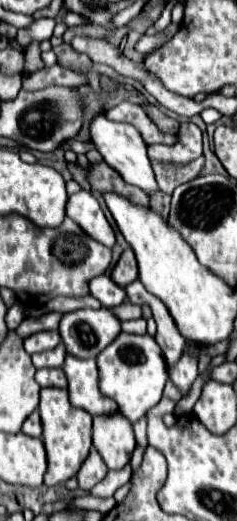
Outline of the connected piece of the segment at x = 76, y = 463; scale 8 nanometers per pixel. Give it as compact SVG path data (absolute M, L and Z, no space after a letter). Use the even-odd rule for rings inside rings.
M57 387L41 389L39 413L43 423L43 445L47 451L47 465L49 465L45 473L45 485L53 487L75 477L83 461L87 459L91 449L91 415L83 409L73 407L69 403L67 389L57 389Z

